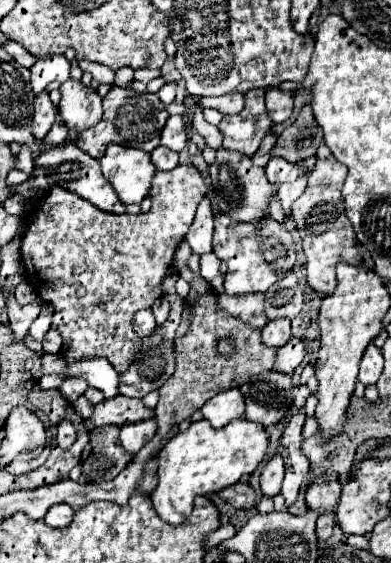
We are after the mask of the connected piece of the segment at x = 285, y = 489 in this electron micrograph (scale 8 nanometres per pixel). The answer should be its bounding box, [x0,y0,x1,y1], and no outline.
[282,409,310,507]

